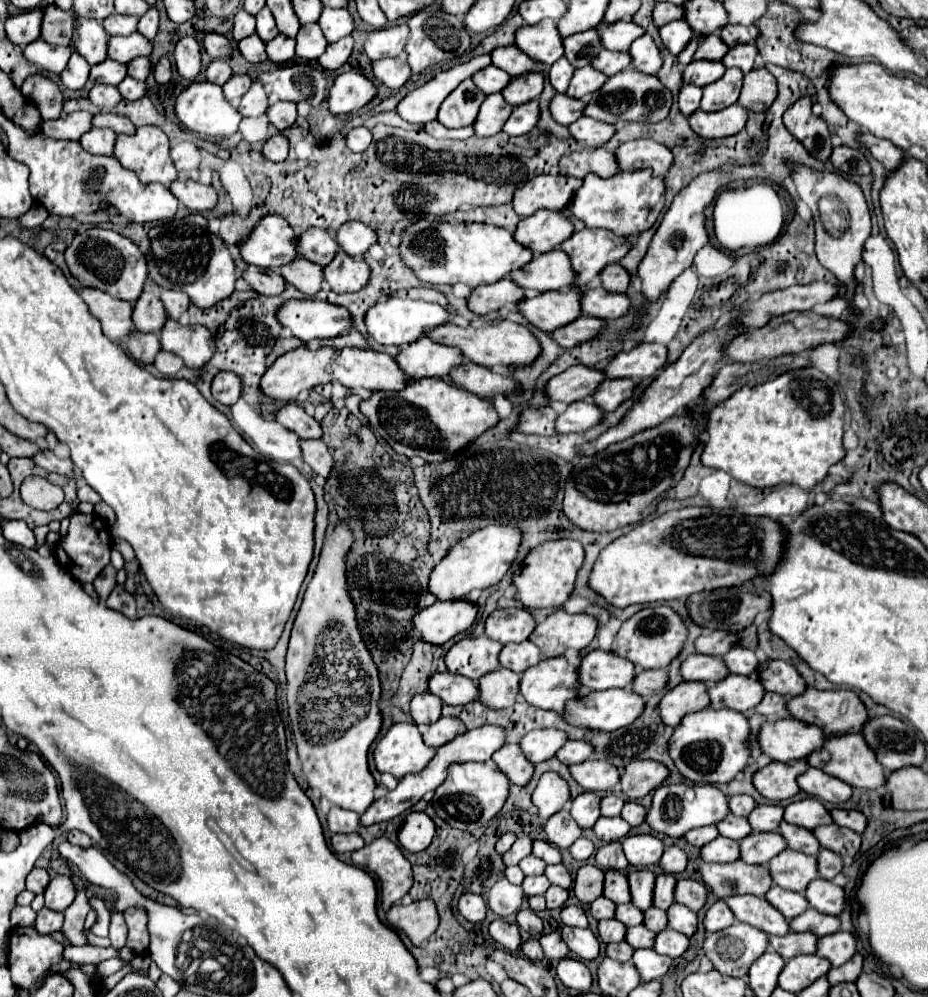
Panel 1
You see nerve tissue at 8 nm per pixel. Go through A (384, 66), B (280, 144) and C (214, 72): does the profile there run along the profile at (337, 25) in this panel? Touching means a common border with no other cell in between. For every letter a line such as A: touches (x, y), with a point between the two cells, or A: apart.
A: apart
B: apart
C: apart

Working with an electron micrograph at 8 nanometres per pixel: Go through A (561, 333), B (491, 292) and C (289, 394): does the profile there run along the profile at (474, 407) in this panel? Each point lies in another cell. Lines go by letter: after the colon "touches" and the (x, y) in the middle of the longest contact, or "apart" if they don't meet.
A: apart
B: apart
C: touches (392, 390)

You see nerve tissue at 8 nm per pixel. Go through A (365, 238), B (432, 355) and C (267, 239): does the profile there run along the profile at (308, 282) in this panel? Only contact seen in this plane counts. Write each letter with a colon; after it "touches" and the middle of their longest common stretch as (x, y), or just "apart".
A: apart
B: apart
C: touches (288, 262)

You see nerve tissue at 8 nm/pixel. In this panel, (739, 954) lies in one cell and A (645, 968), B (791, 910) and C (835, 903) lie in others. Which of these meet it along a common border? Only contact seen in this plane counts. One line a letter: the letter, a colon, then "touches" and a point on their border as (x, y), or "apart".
A: apart
B: apart
C: apart

